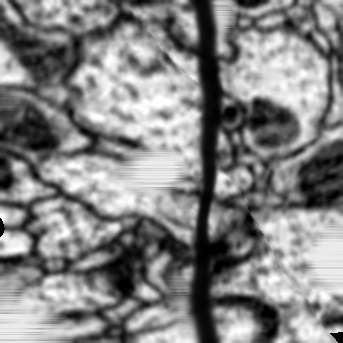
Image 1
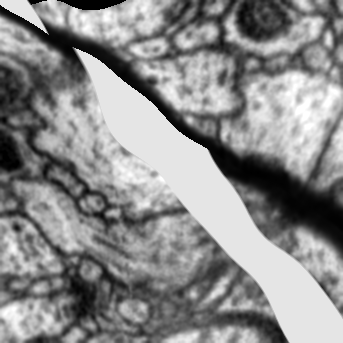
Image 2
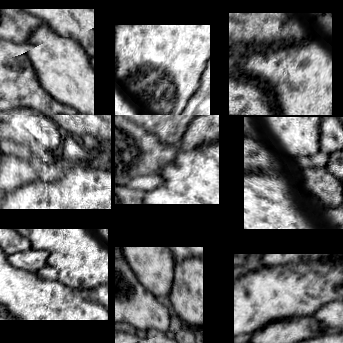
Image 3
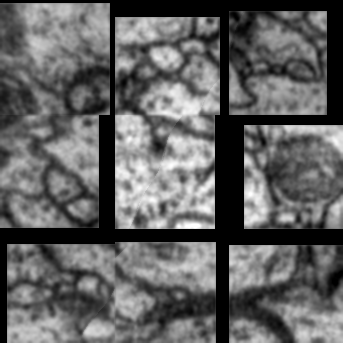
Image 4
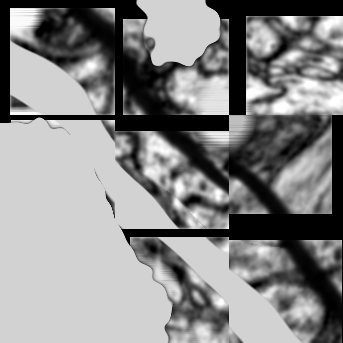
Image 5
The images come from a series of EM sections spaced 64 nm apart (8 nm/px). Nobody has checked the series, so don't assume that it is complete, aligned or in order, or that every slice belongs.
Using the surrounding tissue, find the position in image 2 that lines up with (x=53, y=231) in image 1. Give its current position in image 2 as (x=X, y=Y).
(x=15, y=250)

